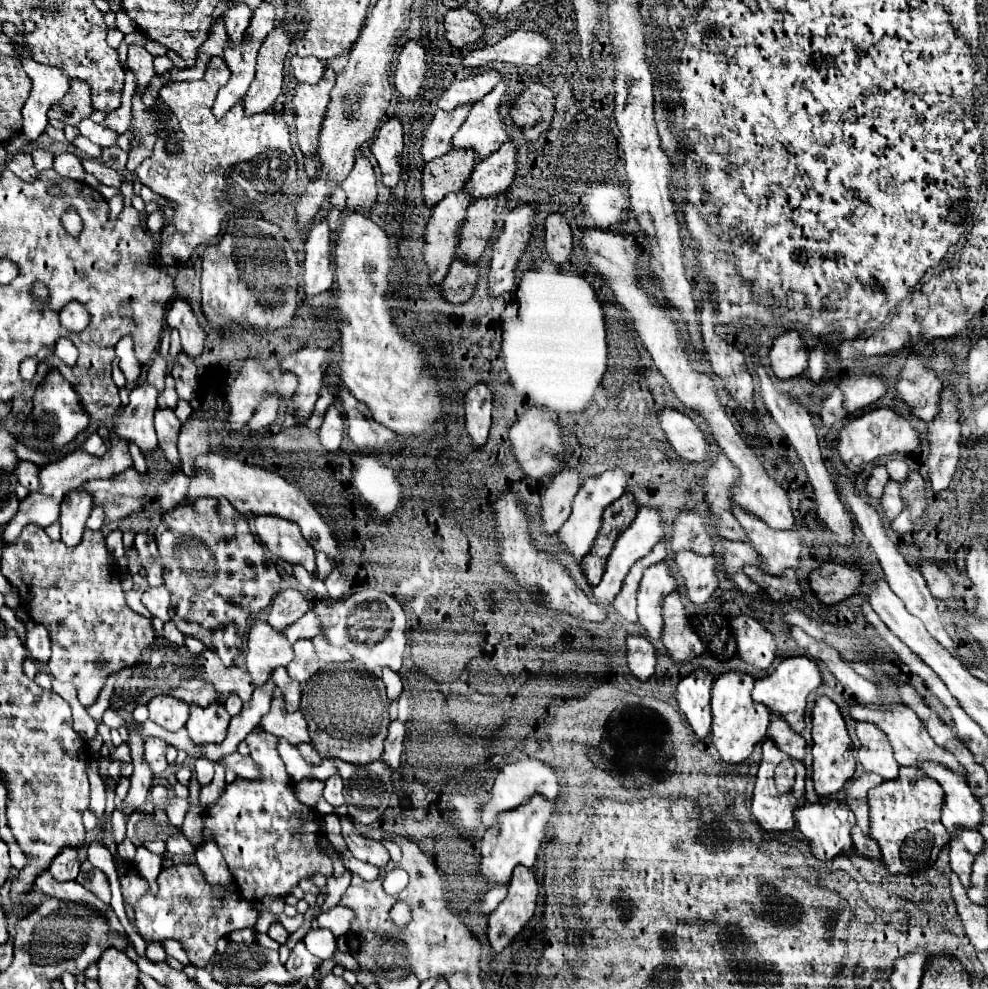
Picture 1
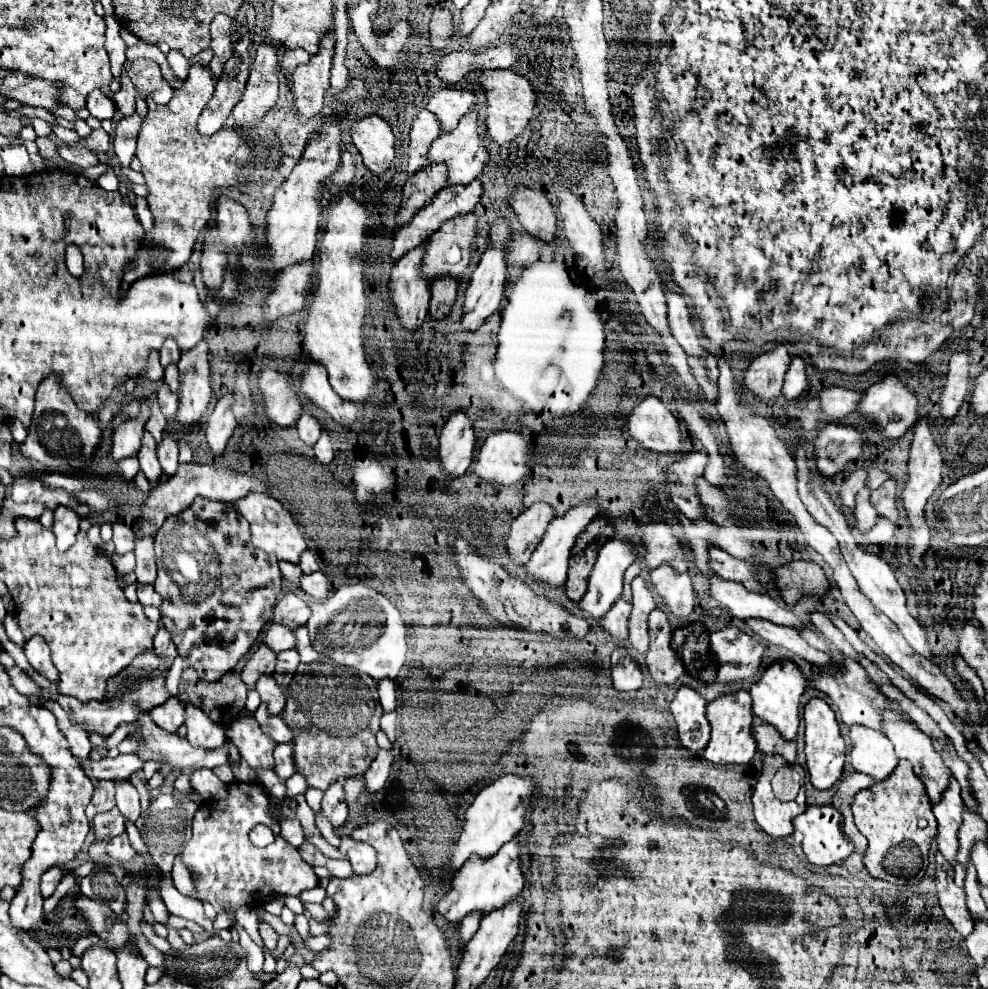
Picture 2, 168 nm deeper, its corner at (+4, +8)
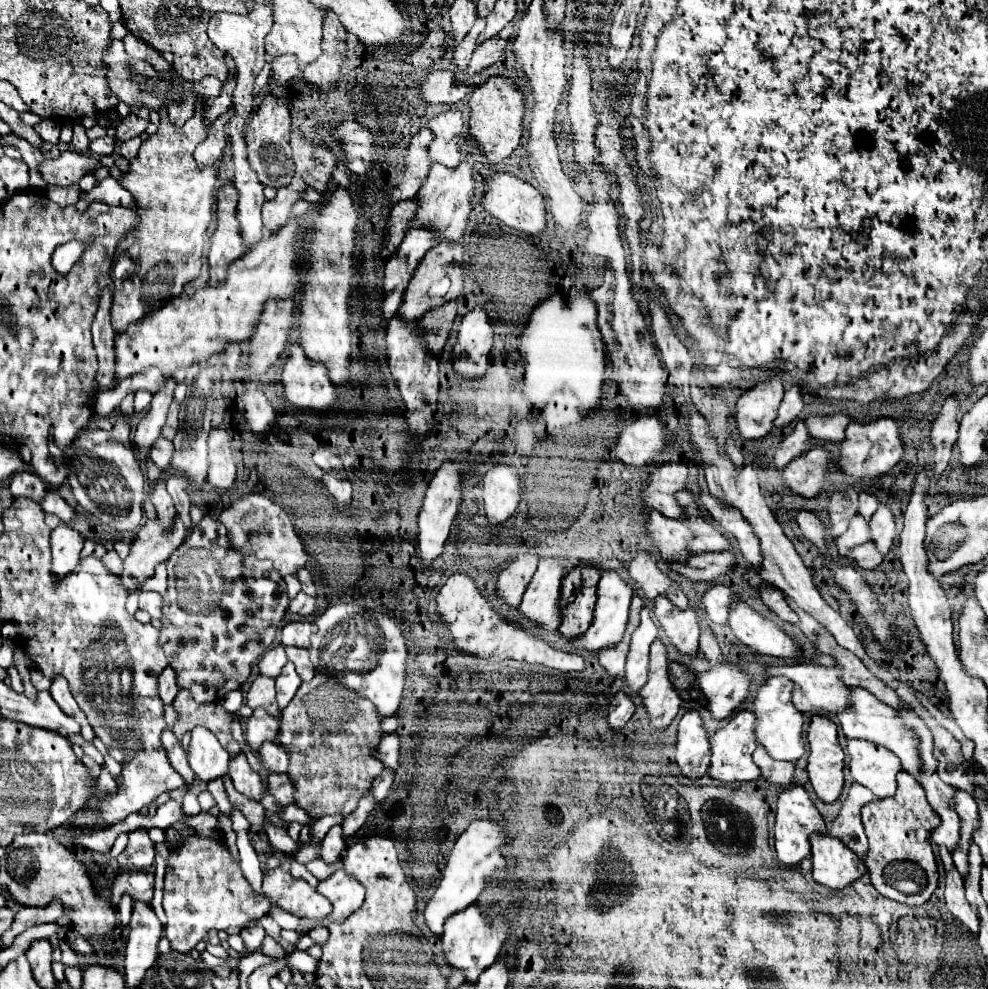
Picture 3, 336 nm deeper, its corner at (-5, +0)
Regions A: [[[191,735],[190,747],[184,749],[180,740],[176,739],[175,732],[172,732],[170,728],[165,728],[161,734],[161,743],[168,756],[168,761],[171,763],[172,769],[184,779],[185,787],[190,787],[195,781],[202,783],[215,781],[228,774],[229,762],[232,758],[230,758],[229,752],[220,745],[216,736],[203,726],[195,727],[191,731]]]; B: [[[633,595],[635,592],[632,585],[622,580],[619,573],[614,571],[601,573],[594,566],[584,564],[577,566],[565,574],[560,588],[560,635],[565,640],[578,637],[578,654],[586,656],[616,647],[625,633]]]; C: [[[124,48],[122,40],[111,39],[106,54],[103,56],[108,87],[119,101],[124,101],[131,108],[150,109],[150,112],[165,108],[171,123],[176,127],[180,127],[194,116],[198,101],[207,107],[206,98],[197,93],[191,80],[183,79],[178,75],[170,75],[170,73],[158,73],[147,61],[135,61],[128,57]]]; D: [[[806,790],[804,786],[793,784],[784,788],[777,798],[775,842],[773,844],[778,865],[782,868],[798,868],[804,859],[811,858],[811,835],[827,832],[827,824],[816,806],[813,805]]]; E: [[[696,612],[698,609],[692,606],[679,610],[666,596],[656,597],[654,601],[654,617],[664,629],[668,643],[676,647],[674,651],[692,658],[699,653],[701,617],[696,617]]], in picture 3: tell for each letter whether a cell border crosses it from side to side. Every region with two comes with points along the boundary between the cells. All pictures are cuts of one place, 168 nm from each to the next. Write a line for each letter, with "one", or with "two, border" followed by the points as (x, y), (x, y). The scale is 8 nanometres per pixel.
A: two, border (185, 749), (187, 763), (196, 780)
B: two, border (602, 573), (596, 585), (595, 604), (591, 622), (578, 637)
C: one
D: one
E: one

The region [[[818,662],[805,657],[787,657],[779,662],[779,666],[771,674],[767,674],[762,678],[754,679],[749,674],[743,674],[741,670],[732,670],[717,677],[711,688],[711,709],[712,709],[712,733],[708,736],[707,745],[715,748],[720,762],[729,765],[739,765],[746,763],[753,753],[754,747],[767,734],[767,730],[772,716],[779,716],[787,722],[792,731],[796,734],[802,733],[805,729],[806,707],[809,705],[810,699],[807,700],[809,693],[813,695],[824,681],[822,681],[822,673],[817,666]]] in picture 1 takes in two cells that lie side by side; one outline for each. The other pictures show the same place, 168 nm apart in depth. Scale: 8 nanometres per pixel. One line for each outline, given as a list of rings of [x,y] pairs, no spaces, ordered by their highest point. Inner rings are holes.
[[[793,656],[783,659],[771,674],[754,680],[754,688],[752,688],[753,701],[767,707],[772,716],[779,716],[784,719],[784,722],[787,722],[796,734],[802,733],[806,725],[804,719],[806,707],[810,702],[810,699],[807,700],[807,695],[809,693],[813,695],[816,689],[824,683],[817,664],[818,662],[807,656]]]
[[[732,670],[717,677],[711,688],[712,733],[708,736],[707,745],[715,748],[720,762],[729,765],[746,763],[754,747],[767,734],[772,718],[763,704],[752,699],[754,677],[743,674],[741,670]]]

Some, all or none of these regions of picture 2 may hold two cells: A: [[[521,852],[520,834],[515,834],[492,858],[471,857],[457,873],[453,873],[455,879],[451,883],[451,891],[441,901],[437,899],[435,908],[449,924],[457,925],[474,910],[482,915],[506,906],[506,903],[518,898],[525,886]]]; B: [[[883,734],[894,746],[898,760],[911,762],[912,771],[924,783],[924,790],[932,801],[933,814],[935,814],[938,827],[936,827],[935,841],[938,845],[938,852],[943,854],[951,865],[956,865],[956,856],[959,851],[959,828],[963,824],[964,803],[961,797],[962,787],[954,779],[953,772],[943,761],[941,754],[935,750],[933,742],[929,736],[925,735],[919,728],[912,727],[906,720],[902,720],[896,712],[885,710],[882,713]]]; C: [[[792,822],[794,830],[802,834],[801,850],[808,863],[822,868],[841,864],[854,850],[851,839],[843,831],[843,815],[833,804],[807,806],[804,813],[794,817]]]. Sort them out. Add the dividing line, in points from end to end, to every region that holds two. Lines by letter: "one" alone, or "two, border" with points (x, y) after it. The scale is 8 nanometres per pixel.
A: one
B: two, border (953, 778), (938, 801), (933, 804)
C: one

